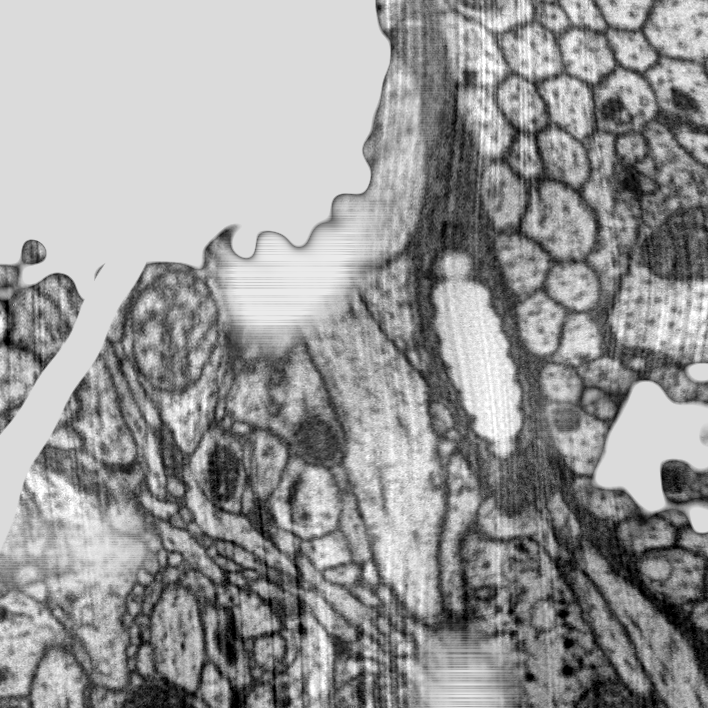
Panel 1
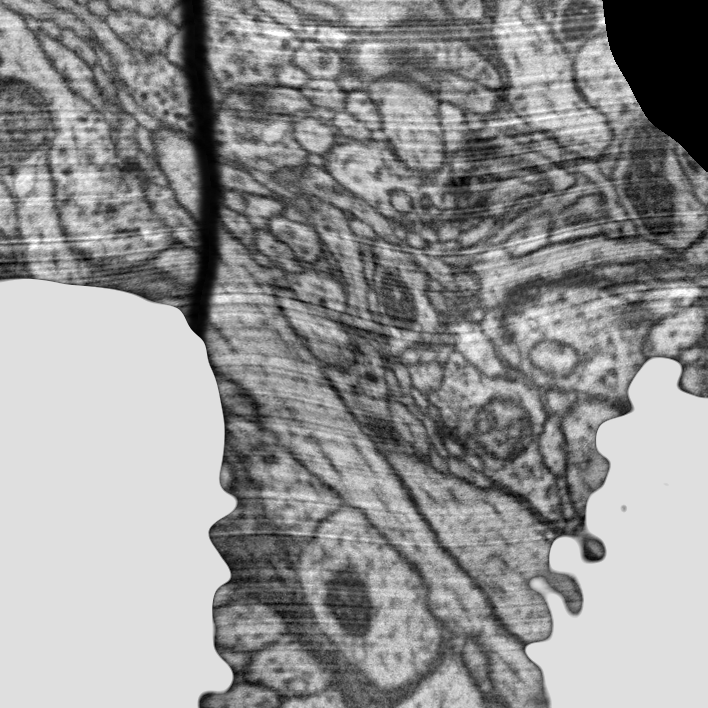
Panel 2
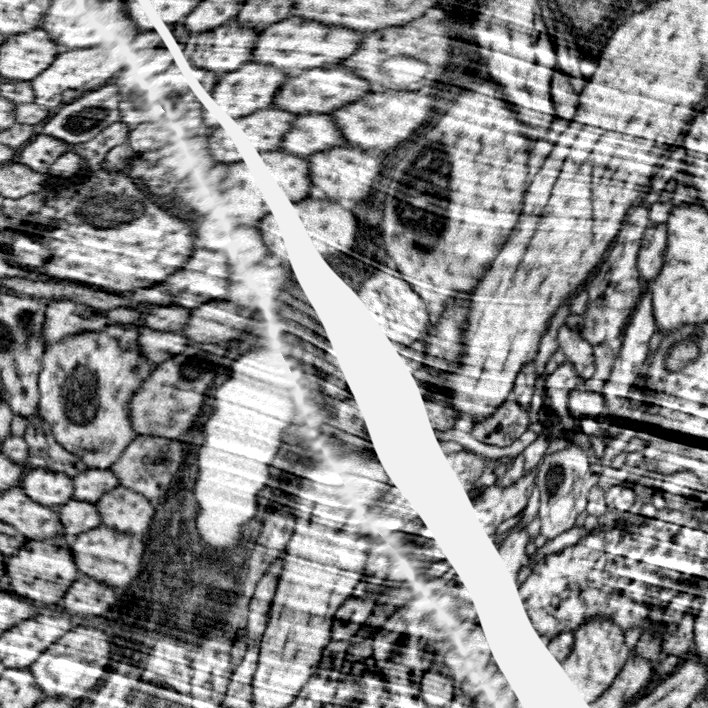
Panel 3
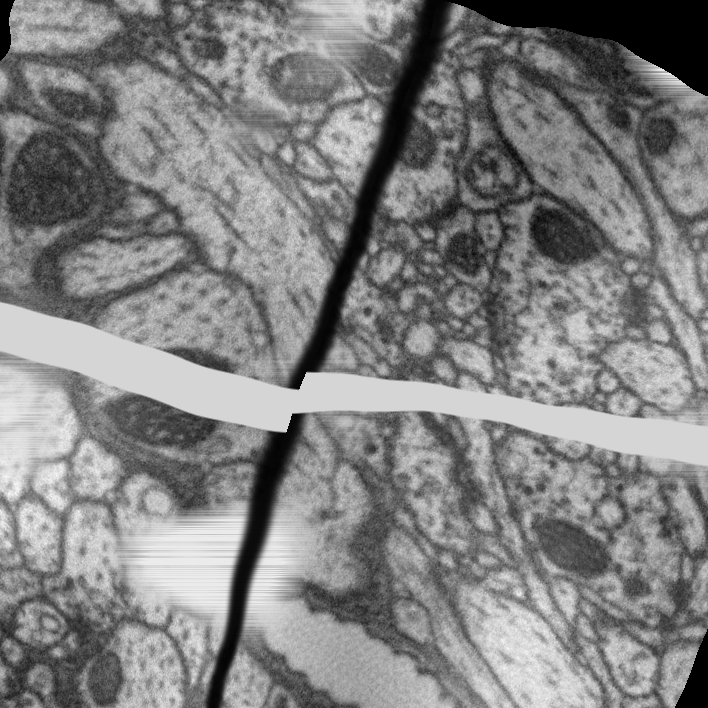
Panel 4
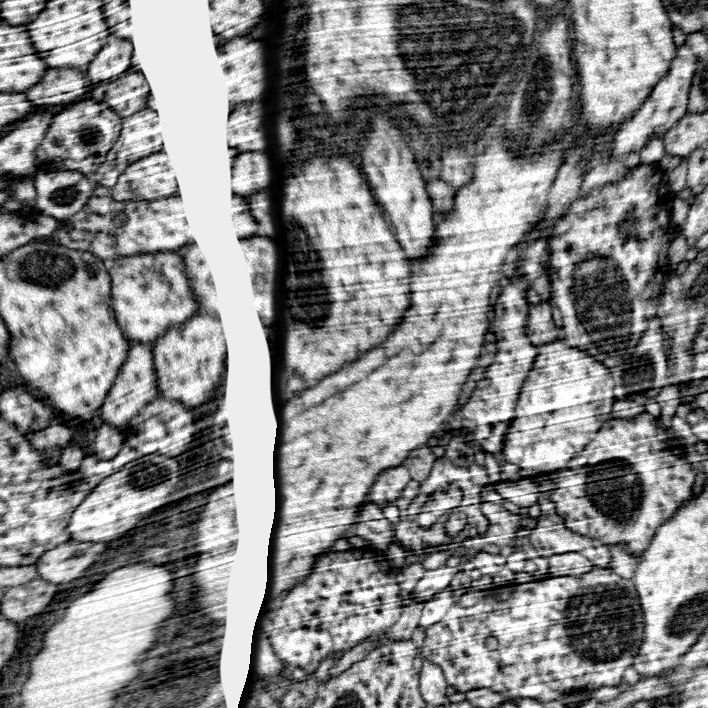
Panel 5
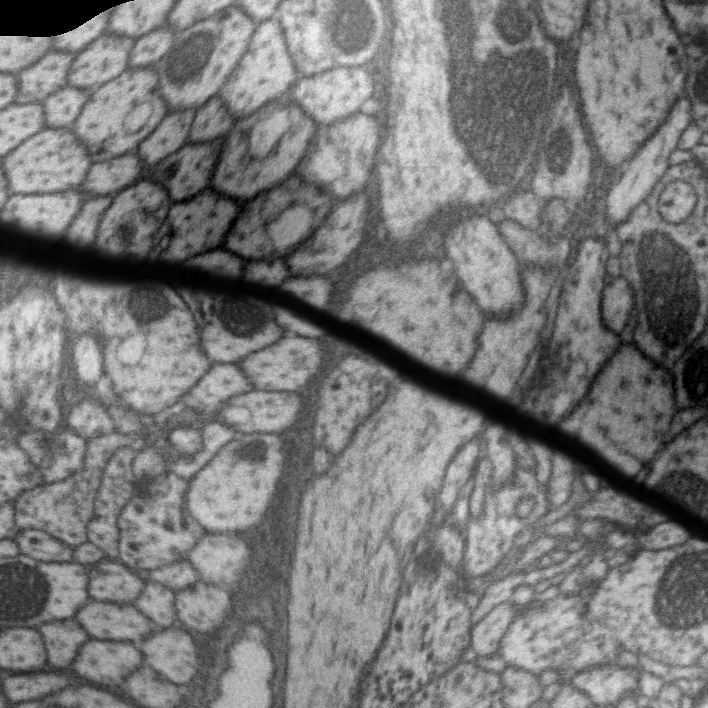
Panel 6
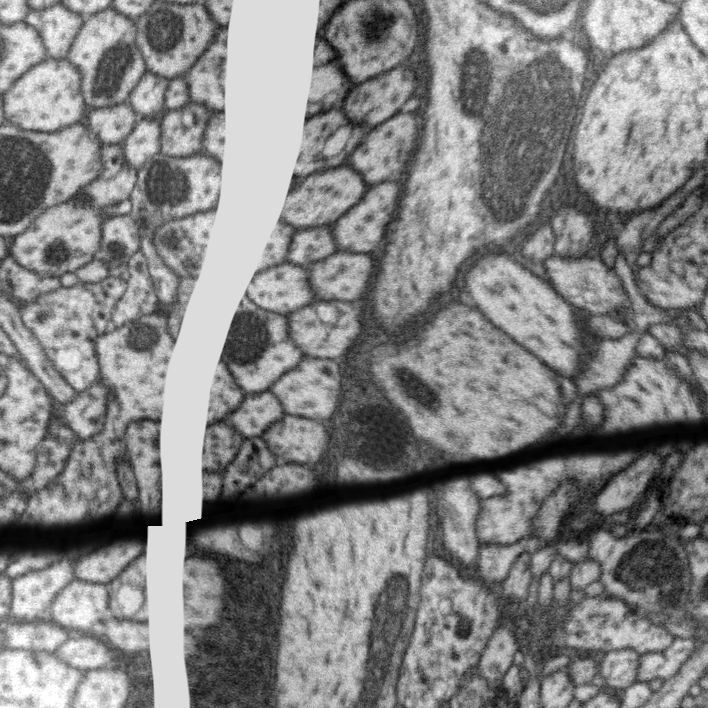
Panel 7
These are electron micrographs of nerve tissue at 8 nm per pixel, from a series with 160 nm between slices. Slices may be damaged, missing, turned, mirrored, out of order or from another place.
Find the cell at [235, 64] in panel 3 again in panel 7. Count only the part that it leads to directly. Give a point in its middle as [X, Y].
[174, 140]

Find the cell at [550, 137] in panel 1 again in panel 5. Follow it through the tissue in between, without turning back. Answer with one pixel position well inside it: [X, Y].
[153, 177]

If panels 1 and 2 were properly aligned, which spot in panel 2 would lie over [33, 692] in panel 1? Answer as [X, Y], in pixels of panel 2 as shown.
[566, 66]

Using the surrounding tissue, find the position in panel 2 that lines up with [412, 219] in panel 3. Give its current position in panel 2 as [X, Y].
[336, 567]

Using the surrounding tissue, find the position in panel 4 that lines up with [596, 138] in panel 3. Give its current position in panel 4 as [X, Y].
[189, 198]

